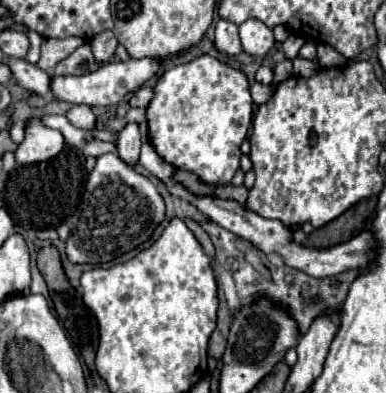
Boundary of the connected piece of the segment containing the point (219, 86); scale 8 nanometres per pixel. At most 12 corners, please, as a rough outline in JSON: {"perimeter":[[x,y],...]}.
{"perimeter":[[200,55],[148,103],[156,153],[228,185],[252,121],[248,77]]}

